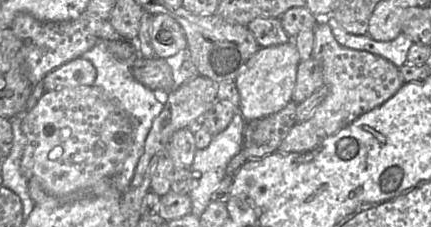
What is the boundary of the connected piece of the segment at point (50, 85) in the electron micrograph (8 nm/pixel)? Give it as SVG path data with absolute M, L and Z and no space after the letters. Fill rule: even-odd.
M80 57L48 72L42 82L45 90L89 86L94 84L96 74L94 65Z

